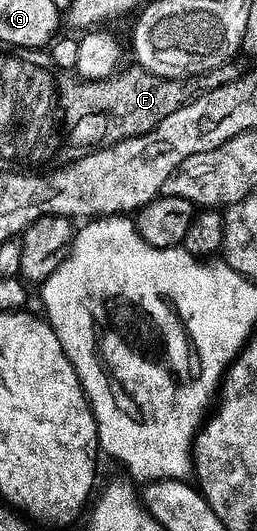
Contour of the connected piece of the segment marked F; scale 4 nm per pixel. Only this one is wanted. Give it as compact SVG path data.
M139 66L115 74L104 81L94 82L94 92L90 92L94 100L94 110L112 114L110 129L118 132L122 128L122 136L126 139L138 138L154 130L164 119L172 114L183 103L181 81L179 79L160 78Z

